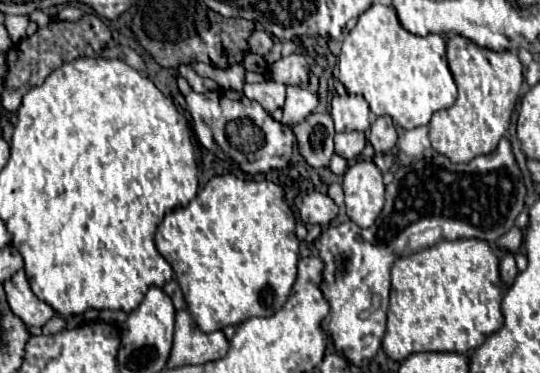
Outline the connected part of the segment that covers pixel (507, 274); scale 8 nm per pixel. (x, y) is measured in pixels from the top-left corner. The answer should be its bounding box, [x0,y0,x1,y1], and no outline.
[500,254,518,288]

